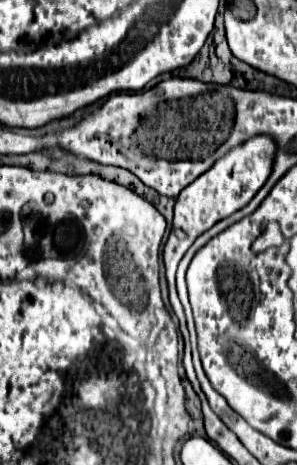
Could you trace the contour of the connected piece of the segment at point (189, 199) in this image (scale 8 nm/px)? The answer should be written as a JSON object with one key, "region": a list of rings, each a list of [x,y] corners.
{"region":[[[268,136],[250,138],[248,142],[236,146],[232,152],[228,152],[224,158],[220,158],[208,172],[204,172],[192,184],[188,184],[176,198],[172,232],[164,246],[163,262],[168,288],[170,288],[170,304],[174,308],[174,314],[178,316],[178,320],[184,320],[184,310],[178,300],[176,284],[174,284],[174,274],[176,274],[178,262],[182,260],[186,250],[192,246],[192,242],[200,234],[210,230],[222,218],[228,218],[236,210],[244,208],[254,198],[254,194],[262,188],[262,184],[266,182],[266,178],[272,172],[274,152],[276,152],[276,144],[272,142],[272,138],[268,138]]]}

